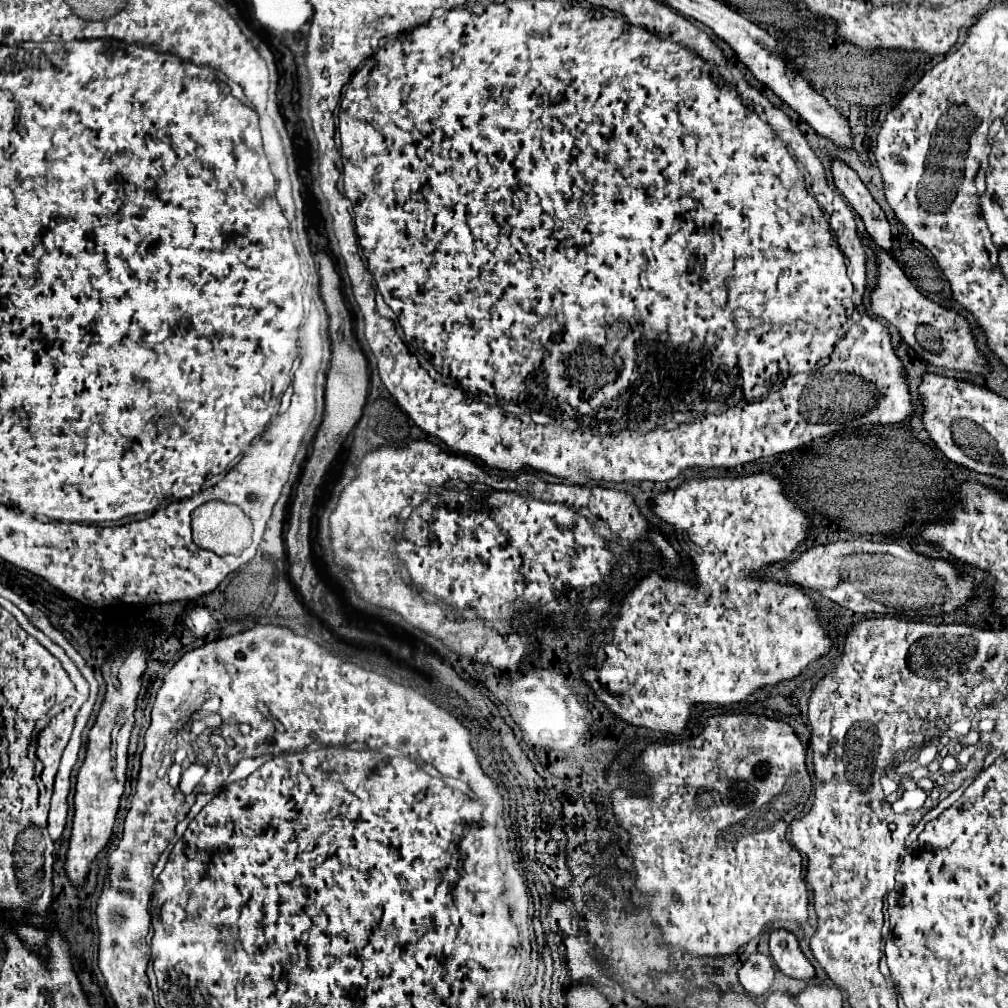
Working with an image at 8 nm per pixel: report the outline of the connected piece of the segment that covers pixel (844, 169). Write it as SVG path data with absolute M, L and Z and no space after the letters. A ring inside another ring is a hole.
M832 161L832 175L836 189L848 199L848 203L854 207L854 211L862 217L868 235L874 239L874 243L884 249L888 255L892 255L892 233L890 225L886 221L884 211L880 205L872 199L870 191L864 187L864 183L858 179L858 175L842 161Z

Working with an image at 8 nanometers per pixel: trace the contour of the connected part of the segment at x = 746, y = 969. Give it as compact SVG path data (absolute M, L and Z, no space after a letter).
M762 953L750 955L744 961L744 965L740 967L738 979L750 995L764 995L774 981L772 959L768 955L762 955Z

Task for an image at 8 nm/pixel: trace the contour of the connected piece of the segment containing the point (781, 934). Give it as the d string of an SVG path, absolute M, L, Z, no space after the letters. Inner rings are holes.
M776 929L770 933L770 955L784 975L802 981L810 981L814 977L812 963L800 951L798 939L790 931Z

